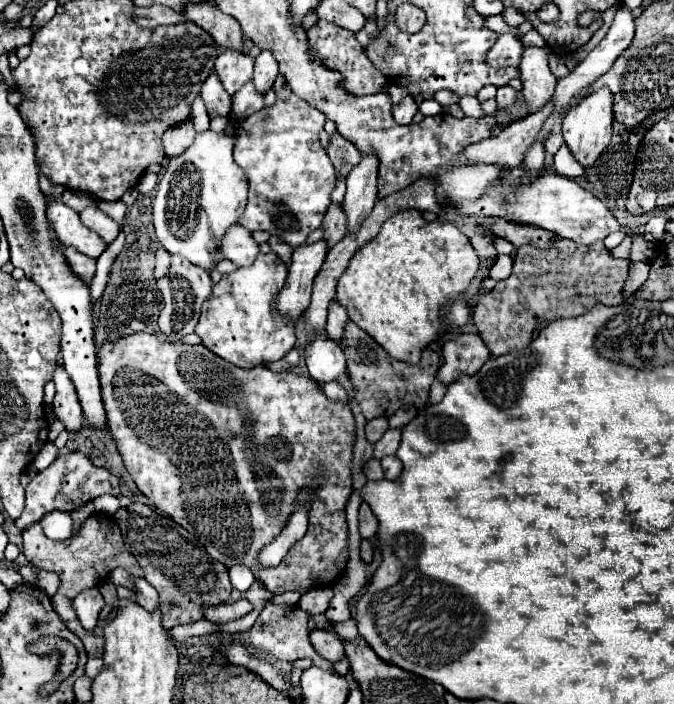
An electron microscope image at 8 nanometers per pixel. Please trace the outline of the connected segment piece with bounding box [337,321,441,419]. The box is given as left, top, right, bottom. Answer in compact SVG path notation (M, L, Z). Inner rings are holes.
M353 321L345 323L343 337L337 341L337 345L347 357L347 369L353 383L353 395L355 395L355 401L361 405L365 419L375 419L379 415L389 417L405 405L413 405L413 407L427 405L429 385L435 379L441 365L439 355L433 349L425 349L417 365L397 361L391 355L387 355L387 351L381 349L381 345L373 337L369 337L363 329L359 329ZM377 399L381 399L381 403L377 403Z

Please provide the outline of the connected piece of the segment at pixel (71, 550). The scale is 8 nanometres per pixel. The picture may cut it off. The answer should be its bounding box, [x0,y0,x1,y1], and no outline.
[23,515,143,617]

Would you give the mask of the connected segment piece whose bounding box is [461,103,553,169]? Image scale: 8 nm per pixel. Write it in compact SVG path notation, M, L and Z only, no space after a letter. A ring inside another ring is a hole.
M547 103L541 111L531 113L525 119L511 123L509 127L503 127L503 131L497 137L481 139L477 143L467 145L467 149L461 155L473 165L487 163L499 165L503 169L519 167L525 147L529 147L529 143L537 139L541 123L549 117L549 111L553 111L553 103Z

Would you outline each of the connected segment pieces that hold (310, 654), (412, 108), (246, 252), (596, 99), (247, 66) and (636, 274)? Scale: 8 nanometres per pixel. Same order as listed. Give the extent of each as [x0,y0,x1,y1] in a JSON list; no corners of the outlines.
[[249,603,335,671],[393,95,417,125],[219,225,259,265],[563,87,613,167],[215,49,253,95],[625,263,649,297]]

